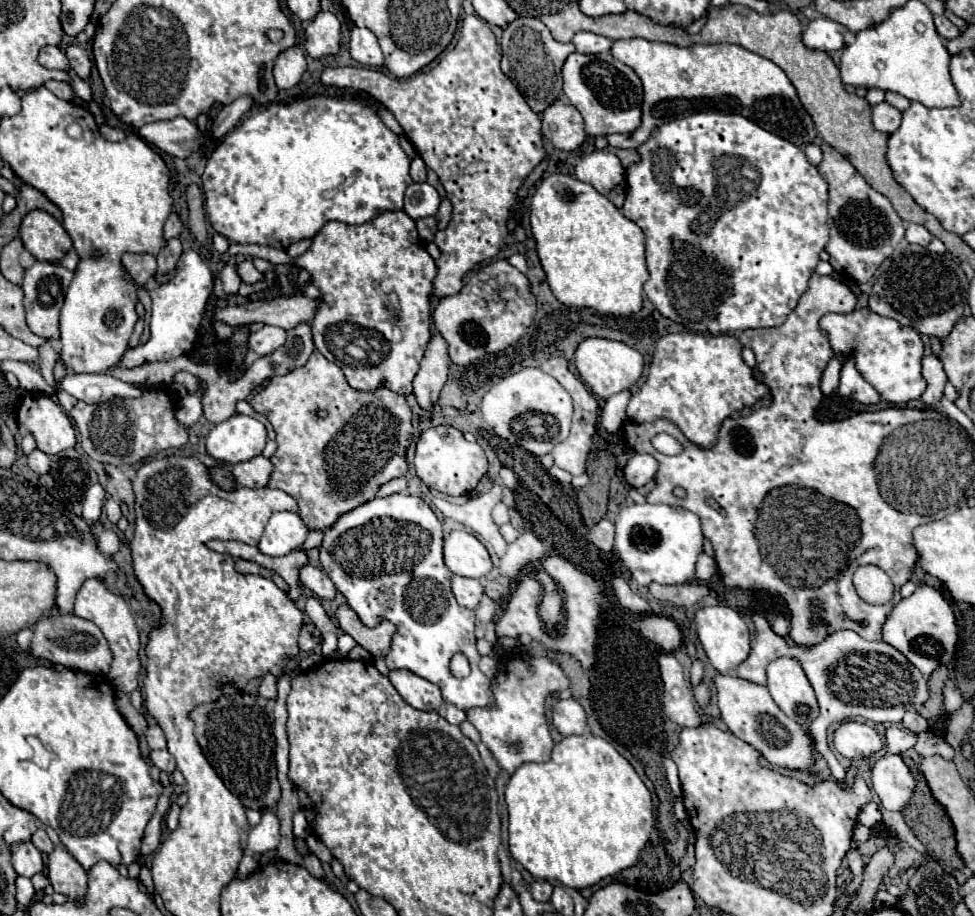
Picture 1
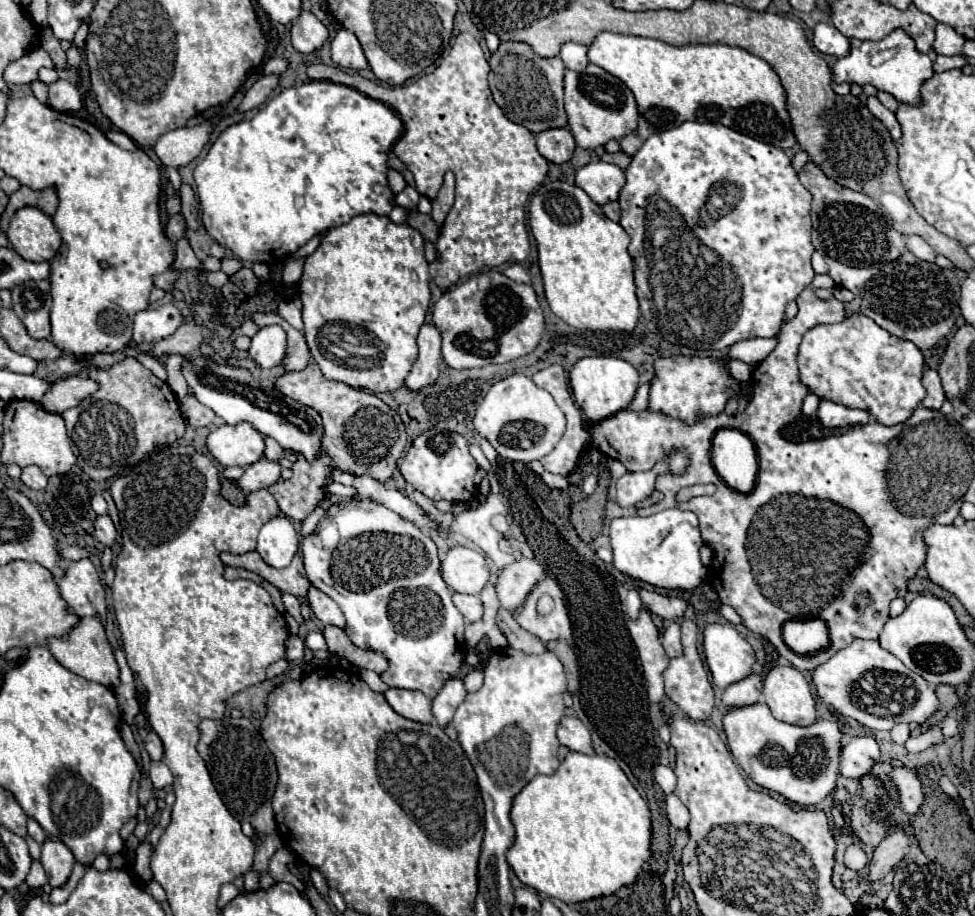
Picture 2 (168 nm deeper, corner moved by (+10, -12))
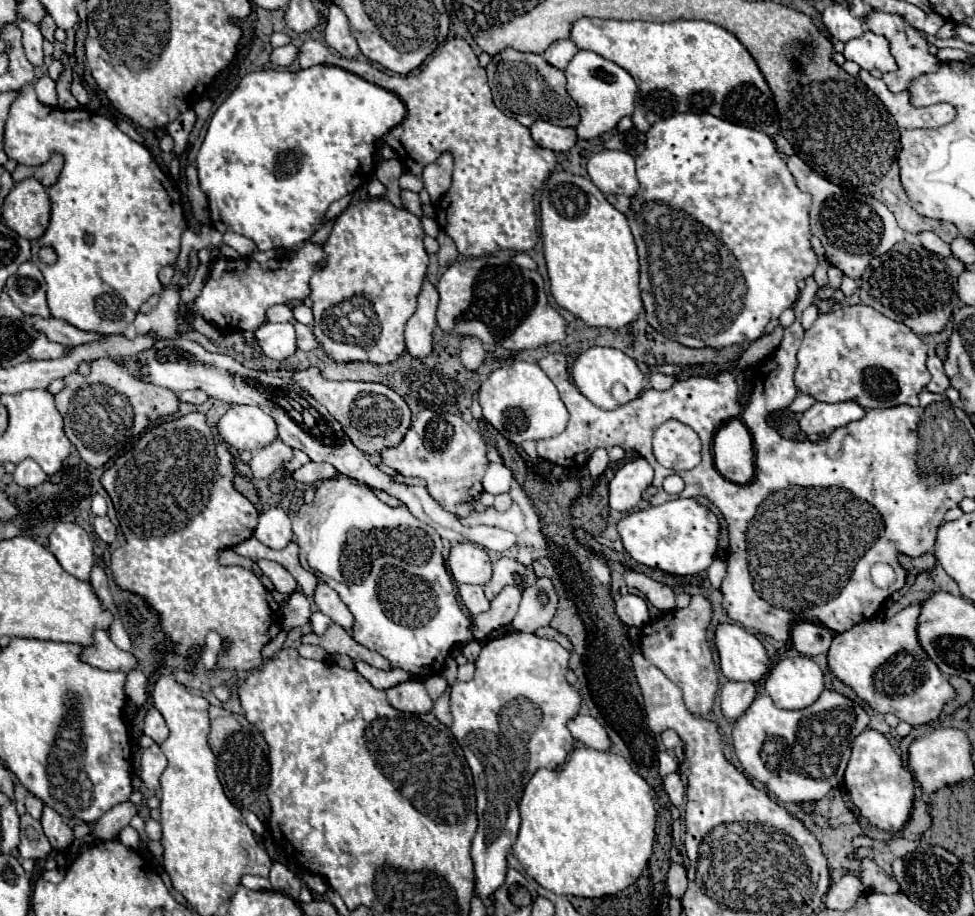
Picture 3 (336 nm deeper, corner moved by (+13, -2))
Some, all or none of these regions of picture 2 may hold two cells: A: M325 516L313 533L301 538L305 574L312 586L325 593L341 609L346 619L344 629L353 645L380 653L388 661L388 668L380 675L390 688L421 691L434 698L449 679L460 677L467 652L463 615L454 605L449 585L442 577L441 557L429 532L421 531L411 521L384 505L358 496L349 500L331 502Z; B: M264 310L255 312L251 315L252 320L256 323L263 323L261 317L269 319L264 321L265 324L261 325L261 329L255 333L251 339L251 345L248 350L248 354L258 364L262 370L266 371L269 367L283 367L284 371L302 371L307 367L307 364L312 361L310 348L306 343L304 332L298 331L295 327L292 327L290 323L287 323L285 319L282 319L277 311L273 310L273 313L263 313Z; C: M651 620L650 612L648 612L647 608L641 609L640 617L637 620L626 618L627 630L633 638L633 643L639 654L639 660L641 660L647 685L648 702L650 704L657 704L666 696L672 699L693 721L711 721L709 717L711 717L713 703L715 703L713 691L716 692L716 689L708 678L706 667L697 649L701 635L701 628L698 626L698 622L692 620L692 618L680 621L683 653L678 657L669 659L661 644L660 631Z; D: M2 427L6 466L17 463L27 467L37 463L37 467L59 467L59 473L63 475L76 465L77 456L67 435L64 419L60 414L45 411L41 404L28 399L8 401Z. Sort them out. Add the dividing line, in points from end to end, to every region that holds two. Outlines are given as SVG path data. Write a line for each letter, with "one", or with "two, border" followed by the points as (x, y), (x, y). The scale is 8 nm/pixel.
A: one
B: two, border (264, 324), (277, 323), (286, 335), (286, 349), (282, 366)
C: two, border (669, 659), (662, 670), (663, 690), (666, 695)
D: one

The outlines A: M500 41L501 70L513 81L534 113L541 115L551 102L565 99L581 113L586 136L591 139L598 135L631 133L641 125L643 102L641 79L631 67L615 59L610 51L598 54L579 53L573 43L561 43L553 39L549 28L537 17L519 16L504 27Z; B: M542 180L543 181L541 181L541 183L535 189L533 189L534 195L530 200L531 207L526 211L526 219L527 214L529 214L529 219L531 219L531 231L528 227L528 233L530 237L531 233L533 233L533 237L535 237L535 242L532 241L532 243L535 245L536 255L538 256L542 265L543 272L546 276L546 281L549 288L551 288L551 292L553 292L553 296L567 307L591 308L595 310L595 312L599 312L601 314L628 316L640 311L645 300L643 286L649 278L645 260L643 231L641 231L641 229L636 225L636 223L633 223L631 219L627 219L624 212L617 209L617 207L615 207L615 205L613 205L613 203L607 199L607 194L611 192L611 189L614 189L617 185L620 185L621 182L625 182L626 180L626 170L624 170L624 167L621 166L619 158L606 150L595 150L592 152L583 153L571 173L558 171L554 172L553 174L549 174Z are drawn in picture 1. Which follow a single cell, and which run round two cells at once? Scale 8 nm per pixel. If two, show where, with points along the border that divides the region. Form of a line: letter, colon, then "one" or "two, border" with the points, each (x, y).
A: two, border (575, 50), (563, 61), (560, 71), (561, 90), (564, 98)
B: two, border (572, 172), (579, 180), (590, 184), (606, 196)

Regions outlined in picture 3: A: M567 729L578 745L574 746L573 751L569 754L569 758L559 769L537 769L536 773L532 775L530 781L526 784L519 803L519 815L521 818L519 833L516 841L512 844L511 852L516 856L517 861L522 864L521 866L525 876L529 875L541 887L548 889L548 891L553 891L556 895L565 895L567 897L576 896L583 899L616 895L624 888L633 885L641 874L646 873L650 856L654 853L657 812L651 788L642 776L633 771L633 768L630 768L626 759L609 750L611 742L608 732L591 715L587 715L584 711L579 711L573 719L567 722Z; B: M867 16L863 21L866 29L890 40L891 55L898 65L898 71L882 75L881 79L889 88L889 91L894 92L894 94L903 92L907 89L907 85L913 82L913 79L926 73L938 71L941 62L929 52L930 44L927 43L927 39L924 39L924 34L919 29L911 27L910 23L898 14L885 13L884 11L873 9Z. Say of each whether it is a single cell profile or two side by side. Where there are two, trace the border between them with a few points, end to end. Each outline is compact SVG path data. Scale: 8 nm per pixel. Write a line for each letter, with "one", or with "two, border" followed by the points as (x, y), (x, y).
A: two, border (578, 745), (582, 744), (598, 750), (608, 750)
B: one

